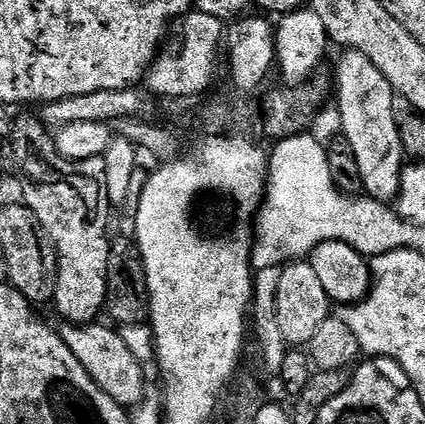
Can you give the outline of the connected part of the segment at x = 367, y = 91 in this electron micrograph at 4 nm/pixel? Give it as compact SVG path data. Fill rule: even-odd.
M346 49L341 54L334 67L338 77L336 108L343 119L340 135L352 143L357 164L360 165L363 192L372 199L393 204L398 197L404 166L402 129L400 119L394 116L394 90L388 77L384 77L384 73L380 73L380 69L376 69L376 65L364 57L364 53Z

